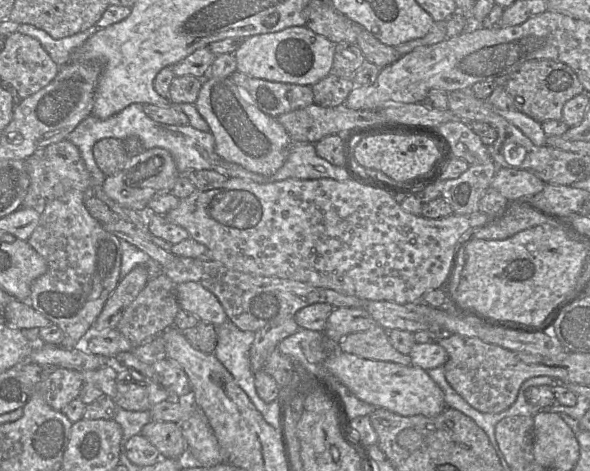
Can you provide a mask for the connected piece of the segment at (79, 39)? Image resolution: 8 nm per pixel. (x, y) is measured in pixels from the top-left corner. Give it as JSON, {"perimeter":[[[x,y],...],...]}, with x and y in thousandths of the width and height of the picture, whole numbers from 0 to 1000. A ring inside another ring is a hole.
{"perimeter":[[[34,51],[31,59],[36,70],[63,83],[100,142],[120,130],[124,113],[161,70],[163,62],[164,57],[158,57],[122,76],[93,83],[78,66],[51,51]]]}

